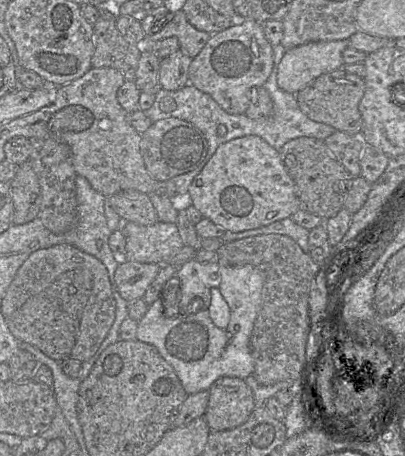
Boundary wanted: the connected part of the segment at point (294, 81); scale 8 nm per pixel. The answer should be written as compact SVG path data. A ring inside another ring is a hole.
M347 40L319 41L286 49L277 70L277 84L285 92L297 94L319 76L343 67L342 54L348 47Z

